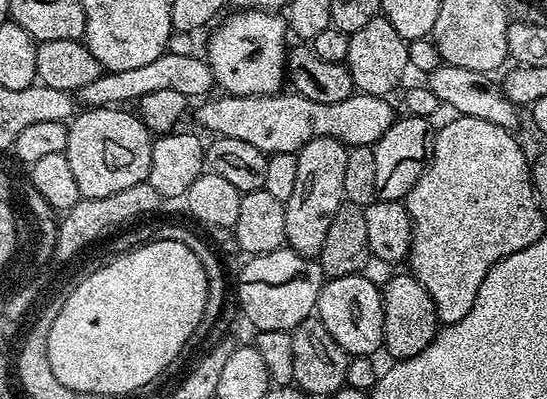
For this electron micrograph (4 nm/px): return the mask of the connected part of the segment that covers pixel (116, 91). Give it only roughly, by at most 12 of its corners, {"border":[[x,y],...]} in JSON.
{"border":[[166,50],[148,65],[105,71],[75,95],[89,109],[176,89],[205,97],[208,62]]}

